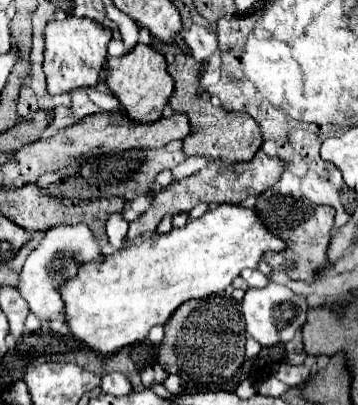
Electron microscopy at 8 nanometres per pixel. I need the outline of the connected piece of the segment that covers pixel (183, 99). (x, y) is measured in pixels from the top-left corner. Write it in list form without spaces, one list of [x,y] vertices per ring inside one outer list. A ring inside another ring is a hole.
[[[179,52],[175,56],[175,62],[167,66],[167,72],[175,80],[175,90],[171,94],[169,106],[173,112],[185,114],[191,124],[191,132],[183,140],[185,156],[207,156],[223,162],[251,162],[263,142],[257,122],[247,114],[239,114],[239,112],[233,114],[233,112],[225,112],[223,108],[215,108],[209,102],[209,94],[205,94],[199,86],[201,66],[203,62],[197,62],[183,52]]]

